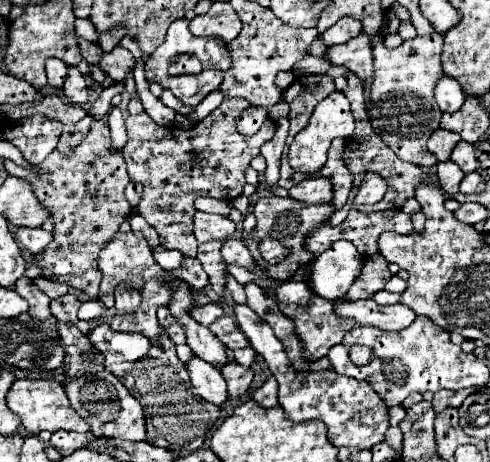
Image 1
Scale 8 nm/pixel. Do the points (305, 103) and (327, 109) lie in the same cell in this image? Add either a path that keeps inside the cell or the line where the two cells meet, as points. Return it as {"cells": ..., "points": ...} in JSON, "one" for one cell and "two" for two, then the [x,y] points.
{"cells":"two","points":[[287,147],[293,142],[295,135],[300,133],[309,124],[315,107],[323,99],[326,99],[331,93],[336,91]]}

